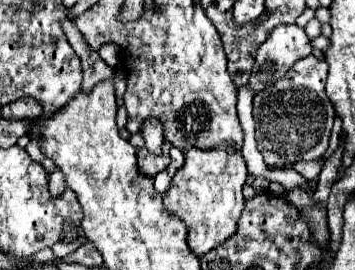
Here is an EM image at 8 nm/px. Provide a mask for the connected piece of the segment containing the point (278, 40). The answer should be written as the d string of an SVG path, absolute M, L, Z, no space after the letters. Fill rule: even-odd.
M297 25L275 27L269 39L259 47L255 65L249 77L249 87L253 93L265 91L265 87L279 81L295 61L311 55L311 39Z

